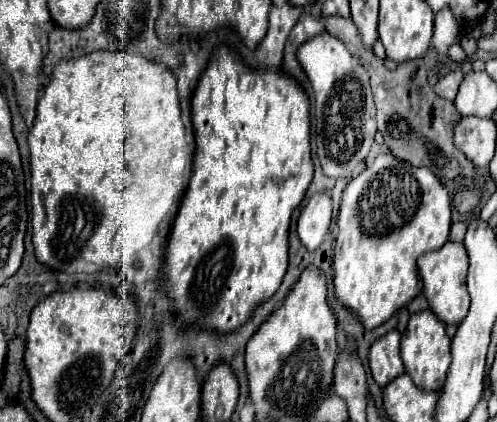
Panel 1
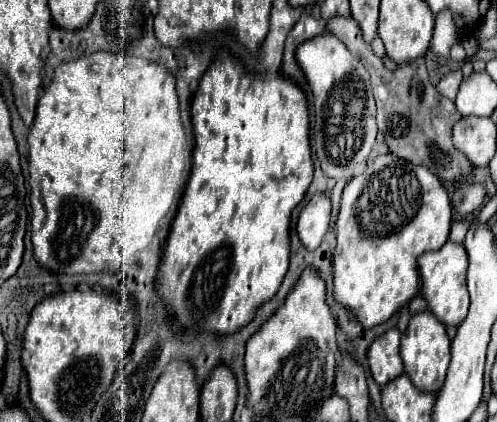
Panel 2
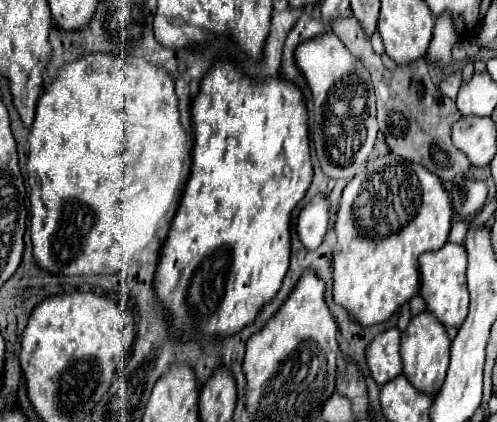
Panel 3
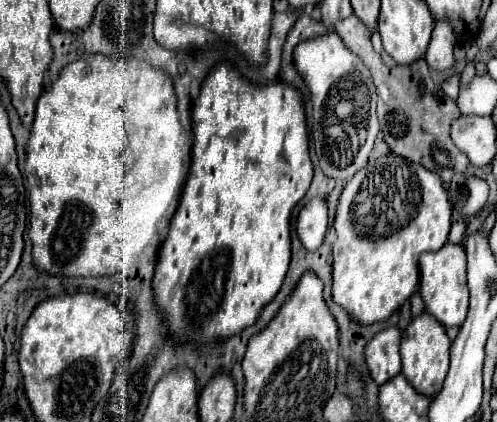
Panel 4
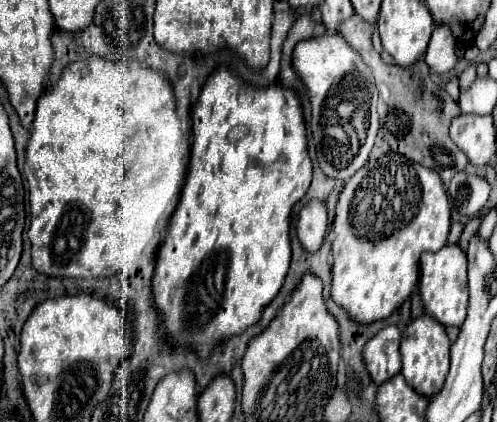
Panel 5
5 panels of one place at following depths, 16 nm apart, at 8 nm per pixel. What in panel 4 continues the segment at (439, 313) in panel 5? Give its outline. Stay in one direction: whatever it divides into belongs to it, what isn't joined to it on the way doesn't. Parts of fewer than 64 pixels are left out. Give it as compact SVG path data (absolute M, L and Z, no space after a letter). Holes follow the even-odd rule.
M446 244L436 252L424 252L420 256L420 296L432 314L444 326L460 326L468 310L466 288L466 250L460 244Z

